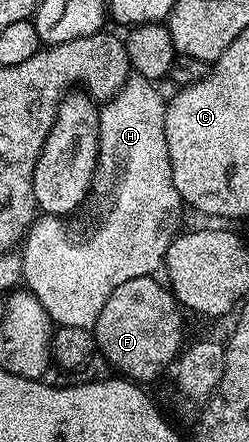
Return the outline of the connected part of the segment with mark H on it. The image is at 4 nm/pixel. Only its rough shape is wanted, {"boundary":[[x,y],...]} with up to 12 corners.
{"boundary":[[131,73],[98,112],[98,228],[38,217],[21,282],[51,324],[93,328],[153,276],[180,200],[167,100]]}

